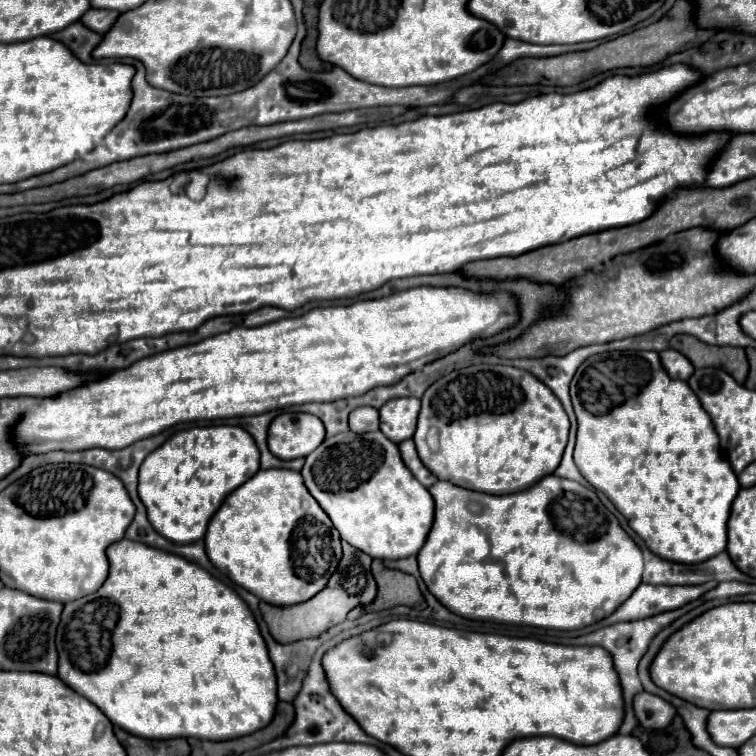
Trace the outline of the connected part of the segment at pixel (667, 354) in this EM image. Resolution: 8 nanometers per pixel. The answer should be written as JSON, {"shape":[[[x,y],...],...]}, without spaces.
{"shape":[[[674,349],[662,351],[660,353],[660,359],[662,359],[662,365],[664,365],[664,369],[668,371],[668,375],[672,379],[684,379],[686,381],[694,373],[692,363],[682,353],[678,353]]]}

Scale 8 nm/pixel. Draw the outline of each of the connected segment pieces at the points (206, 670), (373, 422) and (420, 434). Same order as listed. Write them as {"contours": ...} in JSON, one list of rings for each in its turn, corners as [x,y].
{"contours":[[[[122,539],[118,543],[112,543],[106,551],[110,561],[110,575],[104,581],[104,585],[82,599],[70,601],[64,605],[62,621],[58,625],[56,645],[60,653],[58,663],[58,677],[72,687],[76,693],[92,701],[116,727],[144,737],[144,739],[174,739],[174,737],[198,737],[206,741],[228,741],[242,735],[250,735],[254,731],[264,729],[270,725],[276,713],[278,697],[276,697],[276,671],[272,669],[272,661],[268,657],[268,649],[264,645],[264,639],[260,635],[258,623],[254,621],[252,611],[248,605],[242,603],[242,599],[224,583],[212,579],[202,567],[198,567],[192,561],[186,561],[184,557],[170,555],[158,549],[152,549],[144,543],[134,543],[130,539]]],[[[358,407],[350,413],[350,429],[354,433],[378,431],[378,411],[374,407]]],[[[470,365],[440,377],[426,389],[414,443],[422,463],[438,479],[480,493],[506,495],[554,473],[568,441],[568,427],[564,407],[540,379],[532,377],[532,373],[506,365]]]]}

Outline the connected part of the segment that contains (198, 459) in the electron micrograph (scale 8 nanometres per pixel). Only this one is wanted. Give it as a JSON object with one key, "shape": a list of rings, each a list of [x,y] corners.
{"shape":[[[216,425],[216,427],[192,427],[176,431],[160,449],[152,451],[144,465],[140,467],[140,481],[138,481],[138,495],[146,505],[148,519],[152,527],[174,543],[196,543],[204,537],[208,521],[216,513],[216,509],[224,503],[224,499],[238,489],[244,481],[252,479],[260,469],[260,451],[256,443],[242,427],[232,425]]]}

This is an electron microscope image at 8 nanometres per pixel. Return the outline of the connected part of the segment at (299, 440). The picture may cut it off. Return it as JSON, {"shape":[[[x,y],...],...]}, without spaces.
{"shape":[[[280,413],[268,429],[268,447],[280,459],[310,455],[324,441],[324,423],[310,413]]]}

